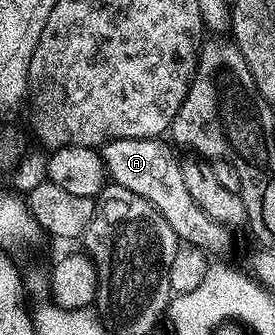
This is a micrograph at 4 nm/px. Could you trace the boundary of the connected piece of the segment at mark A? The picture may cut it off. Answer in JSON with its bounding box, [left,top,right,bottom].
[101,138,232,250]

